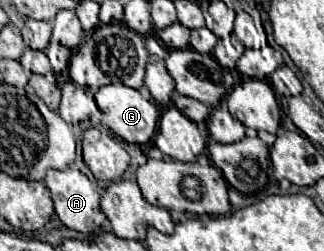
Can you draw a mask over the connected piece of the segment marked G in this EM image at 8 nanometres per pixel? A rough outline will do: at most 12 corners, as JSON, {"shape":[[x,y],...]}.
{"shape":[[122,83],[94,95],[101,123],[128,143],[146,143],[158,109]]}

